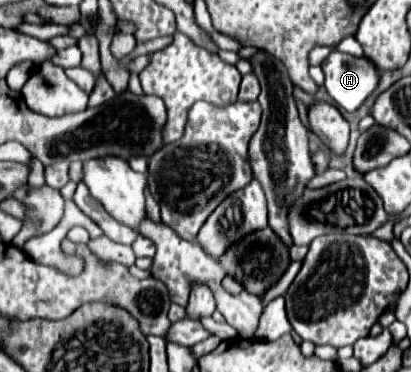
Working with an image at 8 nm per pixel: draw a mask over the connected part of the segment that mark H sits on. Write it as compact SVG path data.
M333 51L321 63L321 69L325 75L323 85L327 93L347 111L355 111L379 83L379 75L367 57L357 59L347 53Z

